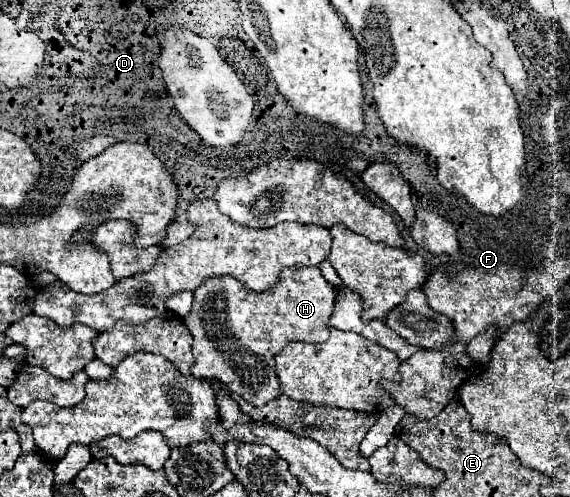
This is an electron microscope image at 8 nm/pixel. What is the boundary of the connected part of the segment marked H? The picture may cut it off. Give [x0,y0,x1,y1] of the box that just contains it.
[185,268,335,406]

